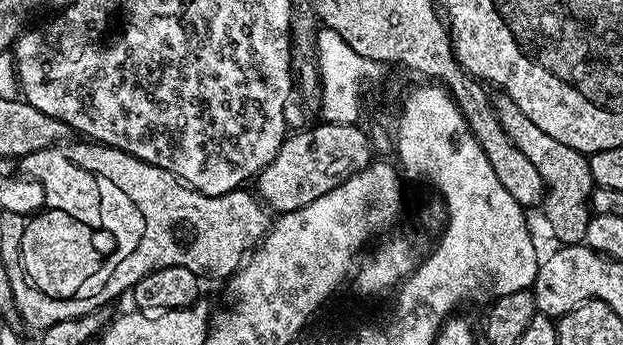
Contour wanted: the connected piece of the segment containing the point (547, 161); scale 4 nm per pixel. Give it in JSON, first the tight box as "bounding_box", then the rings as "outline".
{"bounding_box":[493,94,596,245],"outline":[[[505,94],[493,97],[496,110],[508,138],[512,138],[515,146],[527,155],[528,160],[540,170],[543,180],[548,187],[544,197],[544,209],[546,208],[546,220],[554,231],[559,245],[580,244],[586,239],[586,227],[592,215],[590,207],[590,194],[596,185],[592,178],[590,162],[585,152],[572,150],[572,146],[564,146],[564,142],[556,142],[556,138],[548,138],[516,102]]]}

